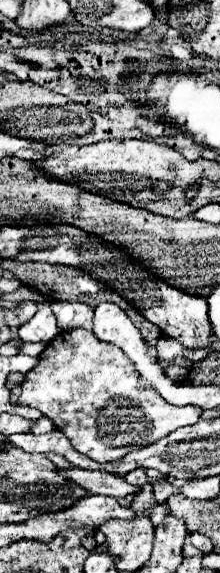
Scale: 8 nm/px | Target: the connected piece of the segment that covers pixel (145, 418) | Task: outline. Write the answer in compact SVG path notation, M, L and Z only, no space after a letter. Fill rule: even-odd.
M80 327L64 331L48 343L48 347L38 357L38 365L26 373L20 385L18 403L42 411L42 415L52 419L56 429L60 429L70 439L76 451L98 463L116 461L132 451L142 449L144 445L148 447L178 427L194 425L202 417L200 407L176 407L162 399L162 395L152 387L144 387L140 375L136 375L136 367L132 367L132 361L120 351L120 347L100 341L92 331Z

